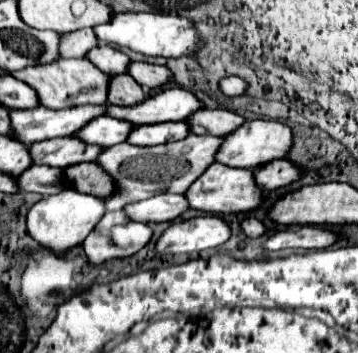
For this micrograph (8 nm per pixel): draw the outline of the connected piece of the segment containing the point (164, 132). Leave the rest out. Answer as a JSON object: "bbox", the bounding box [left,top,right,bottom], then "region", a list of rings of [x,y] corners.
{"bbox":[127,122,189,146],"region":[[[157,122],[157,124],[143,124],[143,126],[133,126],[129,132],[127,142],[135,146],[155,146],[171,140],[185,138],[189,134],[187,122]]]}

